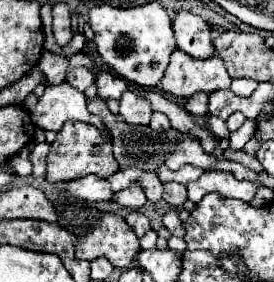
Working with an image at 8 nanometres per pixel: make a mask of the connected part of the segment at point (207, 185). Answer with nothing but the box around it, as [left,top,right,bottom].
[187,170,257,204]

